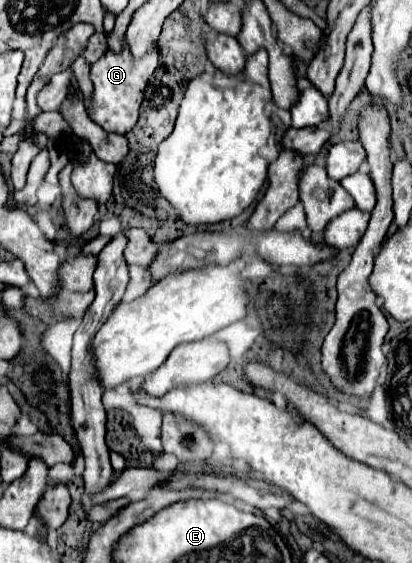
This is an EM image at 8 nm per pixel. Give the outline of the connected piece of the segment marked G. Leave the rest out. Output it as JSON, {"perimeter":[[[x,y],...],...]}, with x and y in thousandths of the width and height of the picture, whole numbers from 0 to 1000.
{"perimeter":[[[299,73],[299,87],[289,94],[260,87],[260,94],[245,105],[235,105],[216,126],[216,137],[226,147],[226,169],[216,179],[201,179],[201,183],[221,211],[235,222],[245,222],[260,236],[303,240],[308,233],[318,233],[337,211],[337,190],[350,178],[352,155],[362,147],[362,137],[376,130],[381,115],[386,115],[381,83],[367,83],[337,105],[318,98],[308,73]]]}

